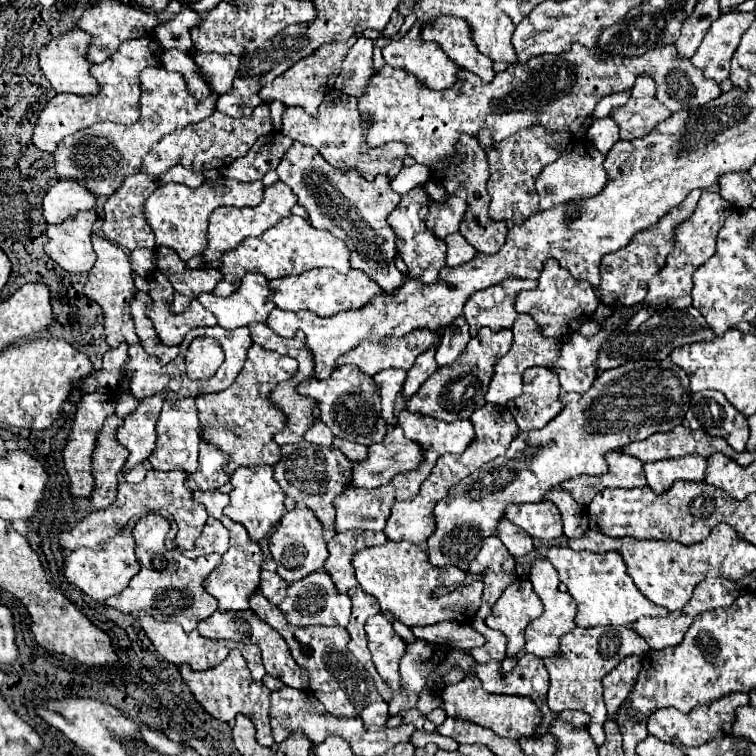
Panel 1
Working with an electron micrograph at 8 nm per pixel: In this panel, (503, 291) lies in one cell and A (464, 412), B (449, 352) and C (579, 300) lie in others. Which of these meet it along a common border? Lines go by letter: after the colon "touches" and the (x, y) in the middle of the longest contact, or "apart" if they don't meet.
A: touches (490, 329)
B: touches (467, 324)
C: touches (520, 292)

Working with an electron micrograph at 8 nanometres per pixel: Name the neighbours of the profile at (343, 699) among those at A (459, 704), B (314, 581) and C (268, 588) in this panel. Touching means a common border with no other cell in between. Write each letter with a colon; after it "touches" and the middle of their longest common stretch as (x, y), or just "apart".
A: apart
B: touches (305, 626)
C: touches (266, 598)

